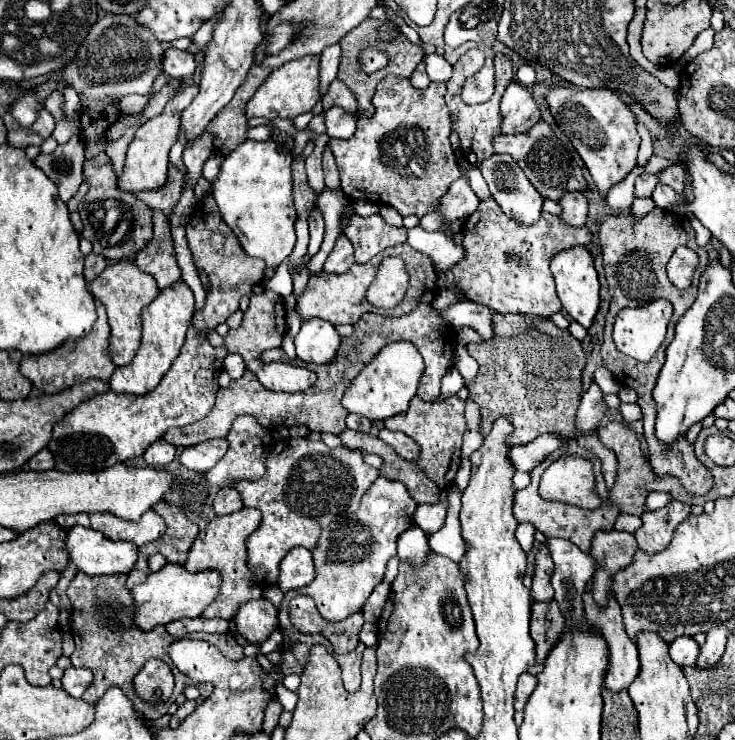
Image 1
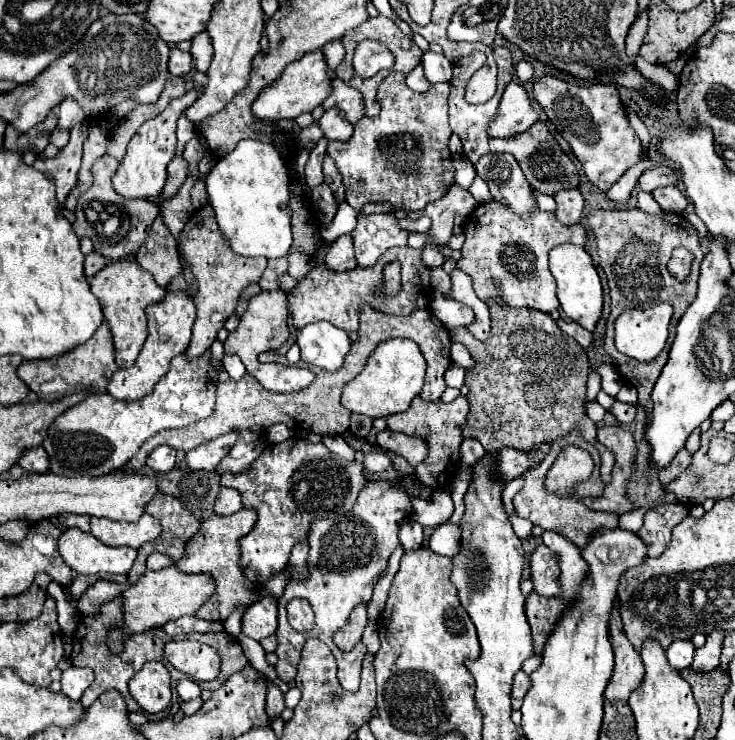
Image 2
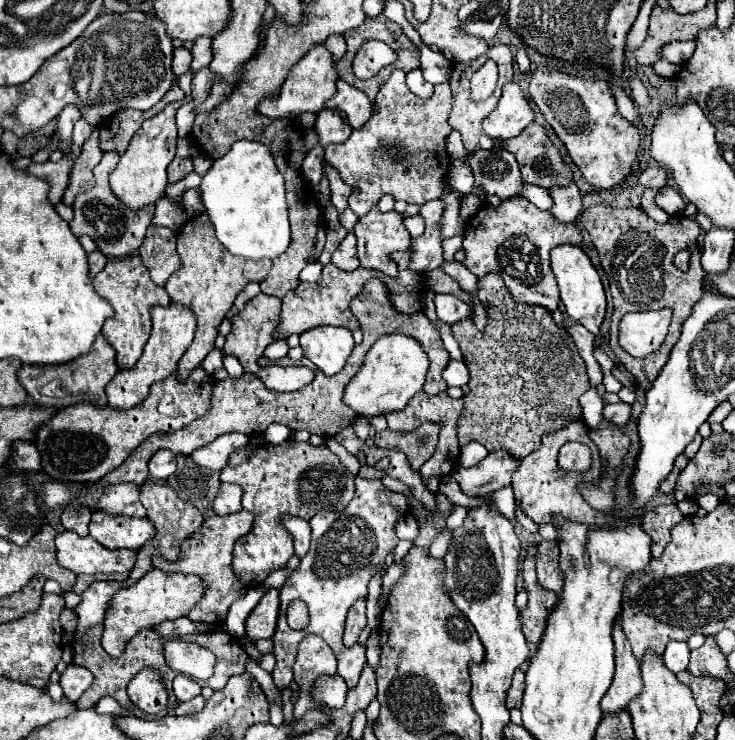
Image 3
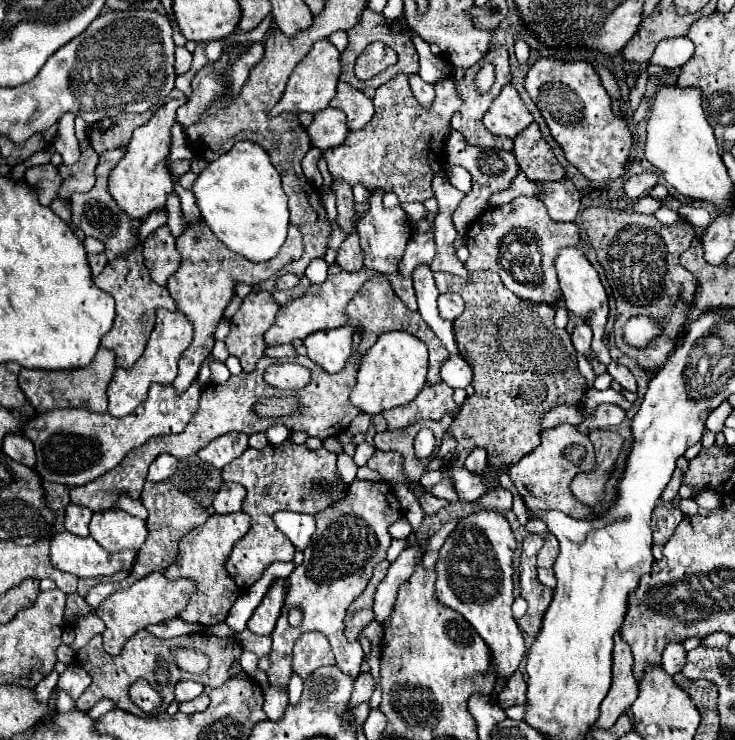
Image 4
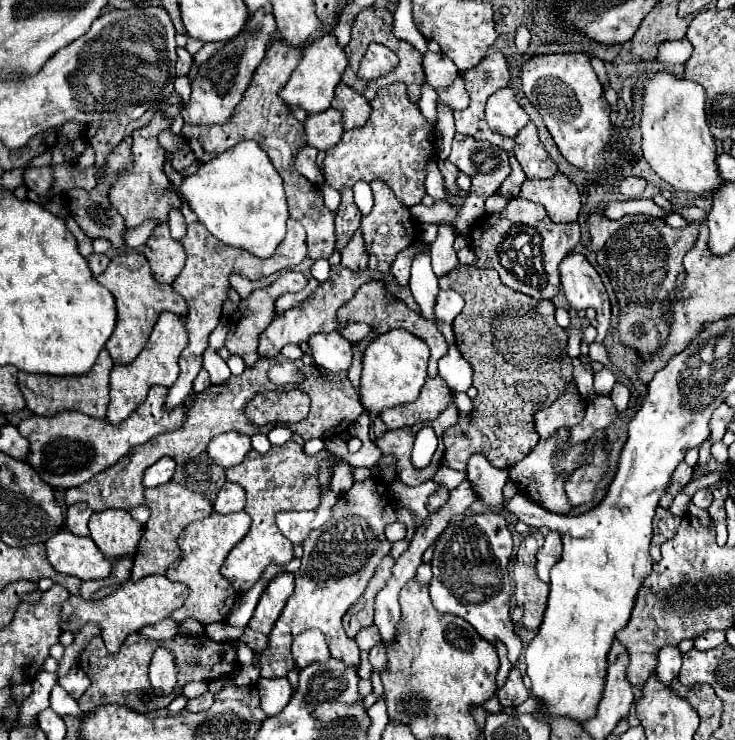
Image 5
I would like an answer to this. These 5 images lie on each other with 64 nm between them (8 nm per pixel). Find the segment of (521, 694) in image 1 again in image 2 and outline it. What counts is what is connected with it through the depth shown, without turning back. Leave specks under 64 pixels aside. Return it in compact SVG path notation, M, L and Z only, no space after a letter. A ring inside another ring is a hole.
M522 670L516 672L516 676L514 676L514 686L512 686L512 708L514 708L514 710L520 710L522 698L524 698L524 694L528 692L528 688L530 688L530 678L528 678L528 674L524 674Z

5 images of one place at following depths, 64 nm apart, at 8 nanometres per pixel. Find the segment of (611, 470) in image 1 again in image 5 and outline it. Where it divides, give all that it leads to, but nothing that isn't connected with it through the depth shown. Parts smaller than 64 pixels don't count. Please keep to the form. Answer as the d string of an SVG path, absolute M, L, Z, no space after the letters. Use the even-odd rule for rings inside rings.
M456 266L452 272L440 278L440 288L456 290L466 302L466 308L454 320L454 336L464 360L474 368L474 388L478 390L472 418L460 418L454 428L444 432L444 464L454 470L466 470L470 456L480 452L496 468L510 468L538 444L534 414L540 408L552 404L556 396L564 392L566 382L572 380L572 360L566 354L568 334L556 324L556 308L550 300L532 300L504 286L498 272L480 270L474 266Z

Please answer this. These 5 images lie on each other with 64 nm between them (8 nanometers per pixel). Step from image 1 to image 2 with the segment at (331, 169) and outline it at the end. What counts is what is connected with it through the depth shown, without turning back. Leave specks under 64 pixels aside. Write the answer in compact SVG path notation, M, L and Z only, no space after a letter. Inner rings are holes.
M330 156L324 158L324 182L332 188L334 196L336 196L336 202L342 204L344 202L344 184L340 180L340 172L336 168L336 164L332 162Z

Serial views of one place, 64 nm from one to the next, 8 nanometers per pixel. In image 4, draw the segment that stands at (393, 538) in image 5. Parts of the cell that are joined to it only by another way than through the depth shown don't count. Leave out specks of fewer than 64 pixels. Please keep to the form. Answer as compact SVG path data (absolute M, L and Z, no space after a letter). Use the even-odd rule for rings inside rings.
M400 518L400 520L396 520L396 524L392 524L388 528L388 532L390 532L392 538L408 538L410 532L412 532L412 526L406 518Z

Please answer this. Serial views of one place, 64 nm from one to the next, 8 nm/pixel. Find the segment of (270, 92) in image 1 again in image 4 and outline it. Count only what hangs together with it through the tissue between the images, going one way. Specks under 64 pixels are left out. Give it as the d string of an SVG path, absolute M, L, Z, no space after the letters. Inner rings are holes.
M328 38L316 42L312 46L312 50L304 56L304 60L294 68L294 72L286 84L286 90L282 94L282 100L274 106L272 114L280 114L280 112L312 112L314 114L314 112L328 108L328 104L336 92L340 70L342 70L340 52L336 50L336 46Z

